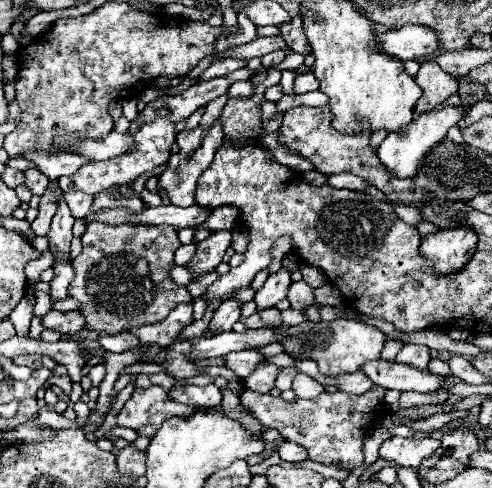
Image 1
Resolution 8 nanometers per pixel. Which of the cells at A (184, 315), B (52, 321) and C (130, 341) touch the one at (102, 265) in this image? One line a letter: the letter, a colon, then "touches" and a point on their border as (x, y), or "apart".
A: touches (161, 319)
B: touches (82, 315)
C: touches (115, 334)

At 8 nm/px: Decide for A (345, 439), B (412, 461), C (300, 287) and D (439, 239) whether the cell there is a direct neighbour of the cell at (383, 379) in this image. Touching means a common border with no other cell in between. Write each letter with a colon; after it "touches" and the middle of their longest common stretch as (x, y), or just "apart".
A: touches (380, 386)
B: apart
C: apart
D: apart

